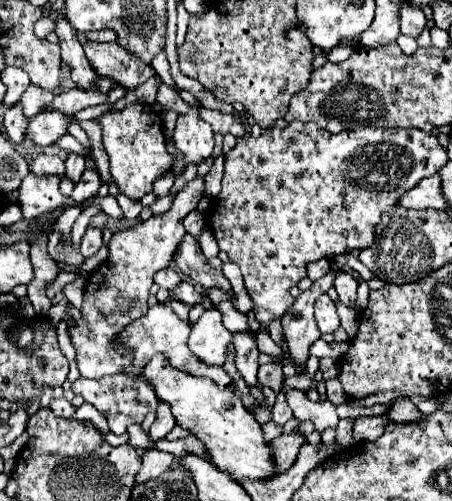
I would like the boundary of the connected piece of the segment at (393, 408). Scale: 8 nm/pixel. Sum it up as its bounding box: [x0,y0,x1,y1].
[382,399,422,421]

